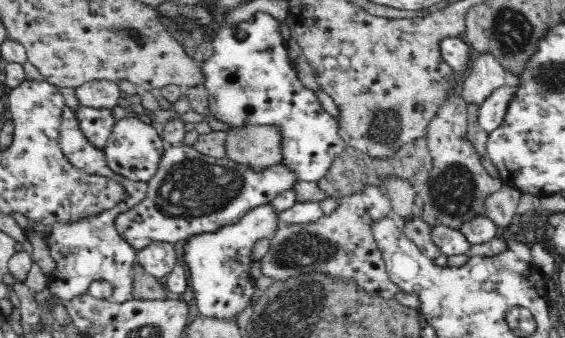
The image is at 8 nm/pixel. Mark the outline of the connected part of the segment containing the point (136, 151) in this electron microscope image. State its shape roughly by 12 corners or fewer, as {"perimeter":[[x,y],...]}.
{"perimeter":[[132,110],[103,149],[116,175],[147,183],[166,148]]}

